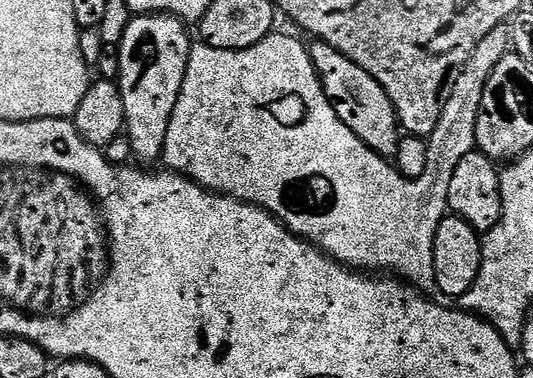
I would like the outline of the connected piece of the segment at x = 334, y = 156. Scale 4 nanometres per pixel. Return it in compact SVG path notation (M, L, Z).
M501 26L490 30L490 34L486 34L486 38L482 38L482 42L478 42L474 54L470 54L468 61L455 73L440 109L438 126L432 131L431 136L427 137L426 170L422 170L422 178L417 180L407 180L397 170L395 163L389 162L374 150L370 150L370 146L366 146L366 142L362 142L362 138L358 138L358 134L354 134L354 130L350 130L350 126L346 126L346 122L342 122L342 118L338 118L336 107L333 106L331 100L326 98L324 87L318 78L318 72L310 58L308 49L307 43L303 44L302 41L295 40L292 36L283 36L280 30L273 31L272 35L262 38L262 42L258 42L246 50L218 50L203 42L193 43L186 66L186 78L182 82L182 90L178 94L178 106L174 106L174 114L170 118L170 126L166 130L166 142L162 157L163 167L167 171L175 172L178 176L185 176L187 180L193 180L195 184L200 184L211 192L219 192L221 196L233 196L235 200L244 200L247 204L253 204L266 210L275 220L288 227L289 232L302 237L303 240L319 248L321 252L331 256L333 260L337 260L339 264L347 264L353 270L383 270L385 273L395 274L405 284L411 284L413 288L418 288L425 294L431 293L436 287L434 234L438 234L438 226L444 221L445 216L449 215L450 178L454 178L454 170L458 167L458 162L462 162L462 158L466 158L466 154L477 151L476 127L478 126L478 110L482 106L482 94L486 90L486 82L490 82L490 74L494 74L494 66L498 66L500 59L509 55L509 29Z

